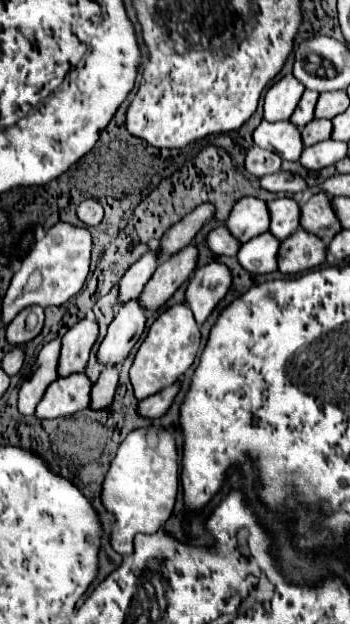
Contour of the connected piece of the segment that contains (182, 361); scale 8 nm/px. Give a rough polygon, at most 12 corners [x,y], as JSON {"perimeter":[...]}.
{"perimeter":[[187,304],[151,324],[129,370],[139,400],[195,362],[201,330]]}

